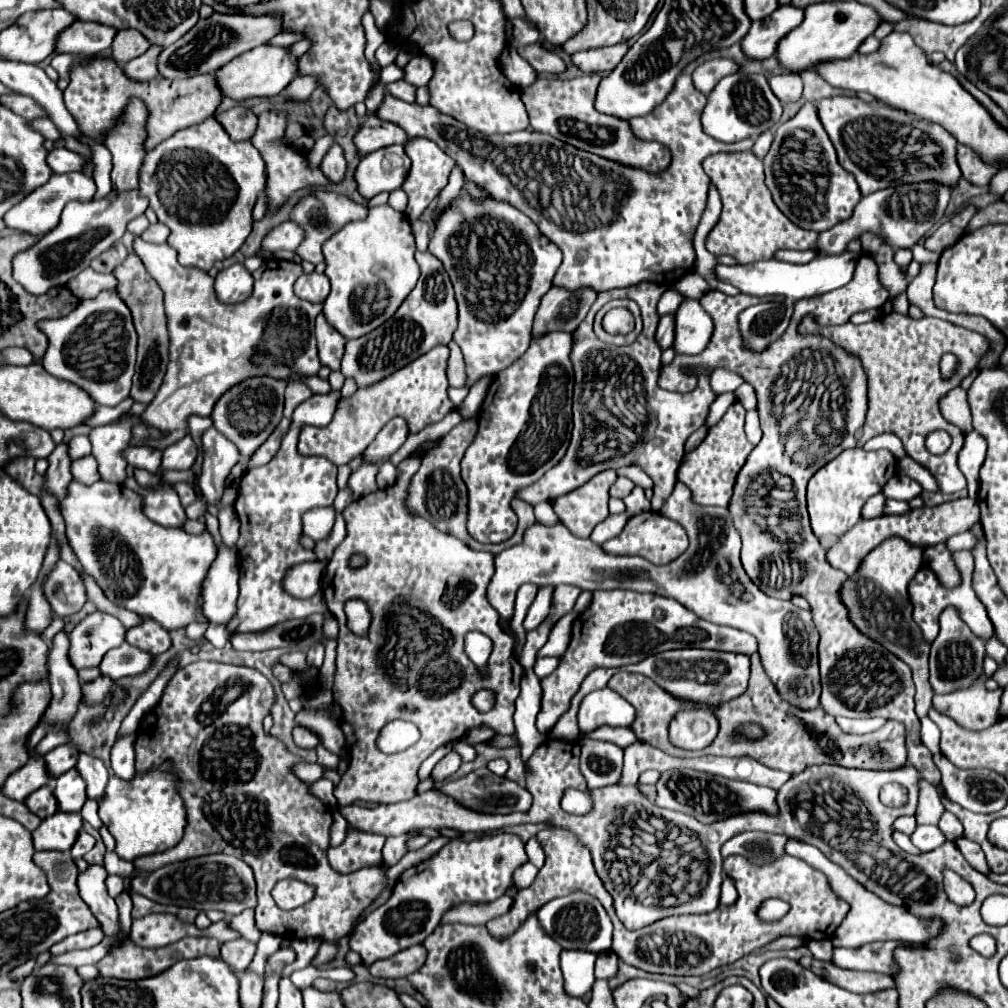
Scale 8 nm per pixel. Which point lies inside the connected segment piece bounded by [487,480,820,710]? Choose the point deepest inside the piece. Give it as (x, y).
(787, 639)

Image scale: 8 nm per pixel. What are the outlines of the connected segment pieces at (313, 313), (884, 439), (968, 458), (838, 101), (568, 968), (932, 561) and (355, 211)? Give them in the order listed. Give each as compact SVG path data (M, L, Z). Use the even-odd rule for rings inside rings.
M136 238L134 240L134 252L138 254L138 258L144 262L148 274L158 282L158 286L164 290L164 308L166 308L166 318L168 318L168 332L170 332L170 362L168 362L168 370L166 370L166 376L164 376L164 382L156 394L156 398L148 404L148 408L140 414L140 422L134 426L132 430L132 440L130 440L130 446L146 446L146 448L152 448L152 450L166 450L166 446L172 442L178 442L180 438L184 438L188 434L188 418L192 414L196 416L210 416L212 414L212 408L214 404L220 400L220 394L224 394L224 390L230 390L234 388L236 384L248 380L248 378L256 378L256 376L272 376L272 378L280 378L280 380L286 380L288 376L292 374L298 374L300 378L308 378L308 376L314 376L318 374L320 370L320 360L318 360L318 348L316 348L316 336L314 336L314 320L316 316L322 312L322 304L312 304L312 302L306 302L306 300L300 300L296 294L294 294L294 282L298 280L298 276L302 276L302 266L296 264L296 262L286 262L286 260L276 260L276 258L270 258L262 264L262 268L258 268L254 272L254 292L250 298L246 298L244 302L240 304L222 304L218 302L216 298L216 292L214 292L214 278L204 272L204 270L198 270L198 268L184 268L178 260L176 260L176 250L172 250L168 244L152 244L152 242L146 242L142 238ZM150 428L156 428L162 438L160 440L152 440L150 438Z
M880 434L880 436L874 436L872 440L868 440L864 444L866 450L878 450L878 448L886 448L890 450L898 460L904 456L904 450L902 450L902 442L898 436L894 434Z
M974 430L966 434L964 446L958 454L958 466L964 472L967 480L967 492L971 498L976 498L979 489L979 470L986 456L986 442Z
M832 96L816 104L818 118L828 132L838 162L844 170L854 174L862 194L872 194L876 190L908 184L936 180L954 186L960 178L960 168L956 162L956 138L944 128L922 118L892 108L884 102L864 102L858 96Z
M562 950L562 972L566 976L566 992L570 996L582 997L592 990L594 984L594 962L598 954L580 950Z
M946 544L930 546L924 550L924 564L934 570L936 578L946 588L956 588L960 584L960 570L956 570L956 562L952 558L952 552L946 548Z
M314 192L310 196L306 196L292 212L292 220L296 224L300 224L304 230L306 230L306 238L304 242L298 246L298 254L312 262L312 264L318 264L318 262L324 262L324 254L322 254L322 244L340 230L340 226L352 222L352 220L364 220L368 214L368 210L356 202L352 202L350 198L342 196L342 194L336 194L336 192Z

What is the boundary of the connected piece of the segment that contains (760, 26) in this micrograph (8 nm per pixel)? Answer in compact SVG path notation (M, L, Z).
M792 4L778 6L768 18L752 22L750 32L742 40L742 48L750 58L768 58L776 52L776 42L784 38L790 30L800 26L804 20L804 10Z

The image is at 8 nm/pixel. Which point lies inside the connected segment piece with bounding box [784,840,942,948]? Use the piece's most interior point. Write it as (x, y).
(870, 918)

